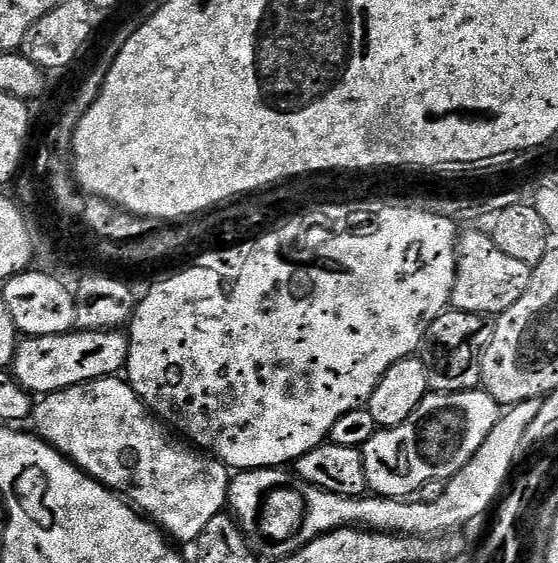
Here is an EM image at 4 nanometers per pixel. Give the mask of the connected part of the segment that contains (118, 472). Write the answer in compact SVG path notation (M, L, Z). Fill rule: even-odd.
M103 376L100 380L49 392L41 400L44 401L41 404L39 401L33 407L30 417L35 435L77 464L87 476L93 476L99 484L104 484L123 497L133 508L163 529L173 541L195 542L206 528L206 522L225 511L230 479L228 465L203 451L193 450L179 439L172 440L173 433L149 412L127 379Z

